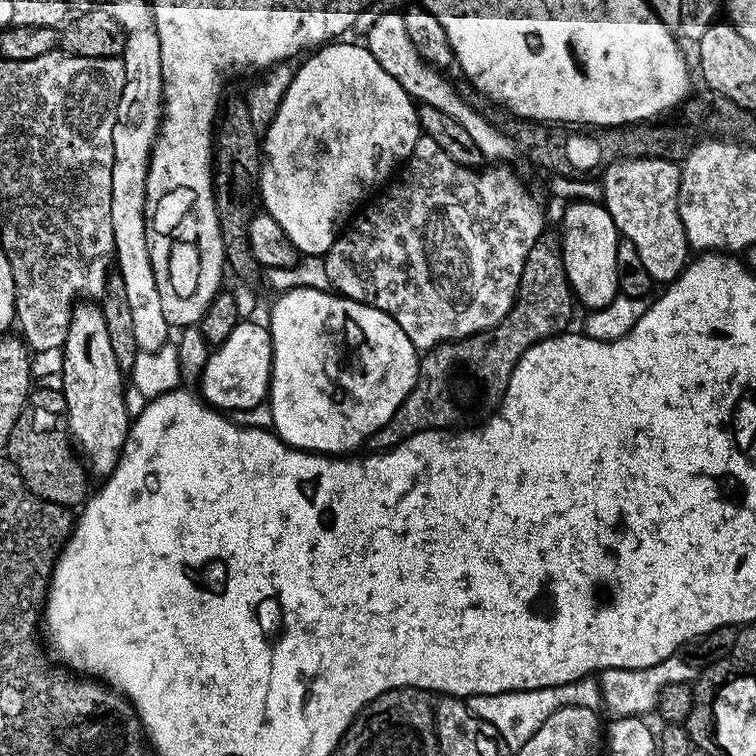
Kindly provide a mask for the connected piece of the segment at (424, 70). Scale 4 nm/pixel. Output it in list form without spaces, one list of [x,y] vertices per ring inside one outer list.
[[[403,11],[377,15],[372,23],[367,25],[366,32],[368,32],[366,47],[370,50],[370,54],[374,54],[378,66],[382,66],[382,70],[386,70],[386,74],[390,74],[390,78],[394,78],[394,82],[398,82],[398,86],[402,86],[402,90],[406,90],[406,94],[412,97],[417,105],[434,106],[434,110],[442,110],[442,114],[450,114],[450,118],[454,118],[454,122],[461,124],[469,132],[470,138],[474,138],[478,150],[482,150],[485,161],[508,162],[511,156],[517,155],[516,147],[510,142],[510,138],[506,138],[495,128],[485,113],[483,116],[482,113],[475,112],[460,97],[459,90],[444,77],[447,75],[441,69],[426,63],[418,54],[418,50],[414,50],[414,42],[410,42],[410,37],[406,34]]]

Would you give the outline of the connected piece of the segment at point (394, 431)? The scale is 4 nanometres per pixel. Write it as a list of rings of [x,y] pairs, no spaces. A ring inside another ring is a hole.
[[[547,238],[537,240],[522,266],[522,278],[516,291],[516,300],[512,303],[506,318],[502,318],[502,322],[495,324],[489,331],[475,332],[472,336],[450,340],[446,344],[425,351],[419,357],[420,369],[410,394],[404,399],[392,421],[372,435],[371,447],[376,450],[387,450],[395,444],[402,443],[406,436],[412,436],[426,428],[448,430],[459,425],[456,424],[459,420],[480,422],[491,416],[499,408],[500,400],[506,394],[506,386],[510,382],[510,374],[514,374],[514,366],[518,366],[522,354],[526,354],[526,350],[530,350],[530,346],[538,342],[561,335],[571,325],[568,323],[572,320],[572,304],[574,305],[574,297],[564,273],[564,262],[557,241]]]

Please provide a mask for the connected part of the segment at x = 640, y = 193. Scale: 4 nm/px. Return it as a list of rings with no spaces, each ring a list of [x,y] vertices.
[[[662,158],[616,160],[603,169],[604,209],[614,218],[614,226],[623,239],[634,242],[646,271],[654,282],[671,282],[684,271],[690,249],[682,218],[678,214],[680,164]]]

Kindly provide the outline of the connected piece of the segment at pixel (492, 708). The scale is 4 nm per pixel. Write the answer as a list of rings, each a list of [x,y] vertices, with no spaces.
[[[585,678],[553,688],[469,696],[466,703],[474,715],[490,722],[490,726],[494,726],[494,730],[498,730],[498,734],[504,739],[506,746],[515,750],[526,746],[526,742],[530,742],[530,738],[534,738],[538,726],[542,726],[542,722],[546,722],[546,718],[550,718],[550,714],[554,714],[566,706],[599,709],[602,701],[600,699],[599,679]]]

